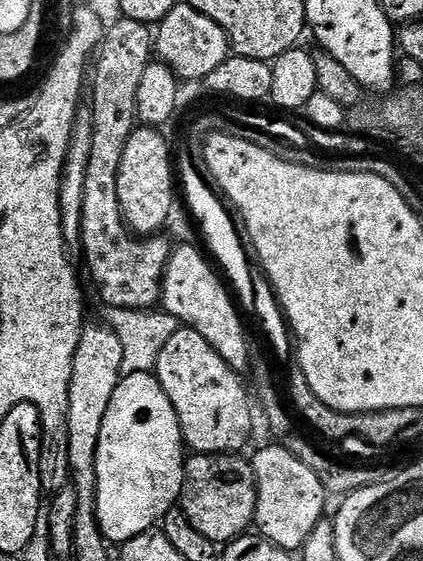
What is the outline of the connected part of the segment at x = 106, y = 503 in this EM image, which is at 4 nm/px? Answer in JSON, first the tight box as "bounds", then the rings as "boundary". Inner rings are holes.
{"bounds":[96,372,186,543],"boundary":[[[155,372],[130,373],[121,376],[118,387],[114,387],[114,395],[110,399],[110,407],[106,407],[106,419],[102,419],[102,435],[98,439],[98,455],[96,456],[96,518],[100,529],[104,532],[104,540],[109,543],[125,543],[151,530],[157,523],[163,522],[164,516],[179,502],[180,493],[184,489],[184,463],[186,460],[186,446],[184,438],[180,436],[180,424],[178,415],[166,395],[162,391],[160,380]]]}

